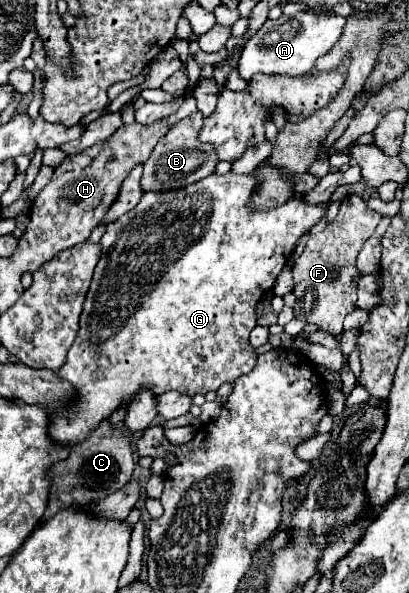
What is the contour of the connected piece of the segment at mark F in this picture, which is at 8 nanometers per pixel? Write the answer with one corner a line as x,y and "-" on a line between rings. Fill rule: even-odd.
359,196
345,198
341,202
337,218
323,232
309,236
303,254
293,266
293,294
297,296
295,316
305,320
307,324
321,326
321,330
329,334
339,334
345,316
357,308
357,286
353,284
353,278
357,274
355,260
381,220
379,212
367,206
361,208
361,204
367,202

